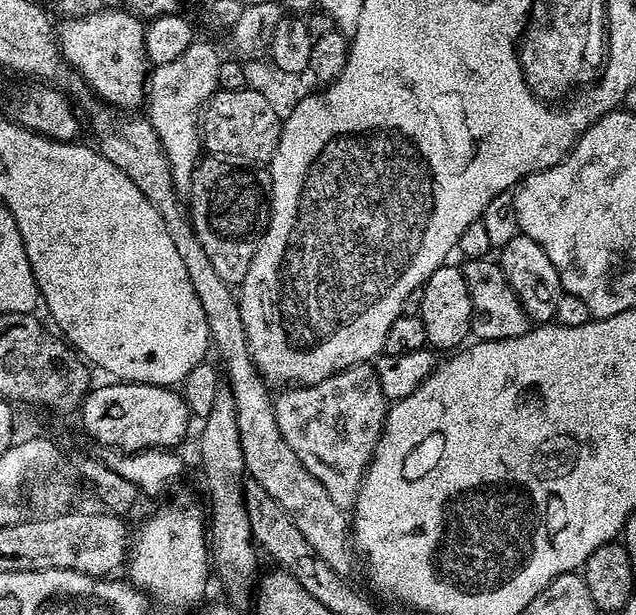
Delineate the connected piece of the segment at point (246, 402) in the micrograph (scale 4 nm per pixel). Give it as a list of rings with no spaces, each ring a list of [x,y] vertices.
[[[112,111],[110,113],[110,115],[100,116],[99,122],[94,127],[95,131],[98,132],[96,148],[103,157],[107,157],[112,164],[127,173],[136,185],[144,191],[146,198],[160,211],[164,223],[172,235],[172,243],[175,244],[176,251],[180,254],[180,260],[183,261],[184,268],[188,270],[188,279],[192,279],[192,291],[196,291],[196,299],[200,299],[200,307],[204,307],[204,315],[208,319],[208,327],[210,328],[210,338],[216,349],[218,345],[219,351],[222,352],[222,361],[226,364],[226,375],[224,371],[224,377],[225,380],[226,377],[230,380],[228,388],[230,394],[234,397],[236,407],[236,427],[240,435],[242,464],[248,477],[251,477],[249,480],[262,486],[268,495],[274,498],[276,503],[291,517],[292,523],[300,529],[308,543],[311,544],[312,551],[316,555],[320,555],[320,558],[328,563],[332,571],[349,575],[354,569],[356,553],[352,548],[351,538],[348,536],[347,514],[334,502],[332,495],[328,495],[324,483],[320,483],[320,479],[313,477],[308,471],[308,467],[304,467],[304,463],[300,463],[300,459],[296,459],[296,451],[292,451],[292,447],[288,447],[288,443],[280,435],[280,427],[276,423],[276,415],[274,414],[272,395],[266,391],[267,386],[260,380],[260,374],[254,367],[254,360],[250,358],[250,349],[246,345],[244,325],[240,319],[238,297],[232,286],[224,283],[224,279],[220,279],[220,275],[216,275],[212,262],[208,260],[208,255],[204,255],[204,247],[200,247],[200,239],[194,233],[194,227],[188,218],[187,210],[184,208],[183,202],[182,205],[178,202],[180,193],[179,190],[174,188],[170,164],[164,155],[162,144],[152,127],[152,123],[145,116],[130,117],[134,115],[126,111]]]

